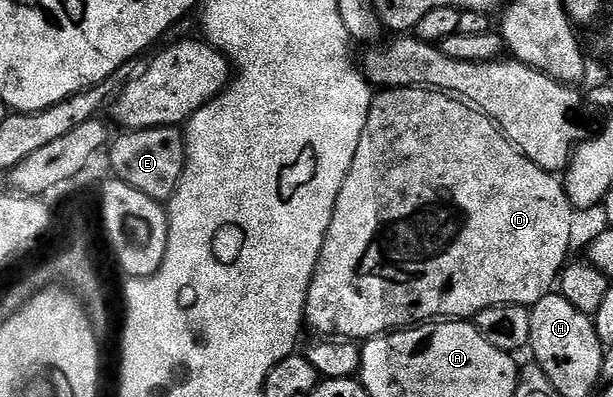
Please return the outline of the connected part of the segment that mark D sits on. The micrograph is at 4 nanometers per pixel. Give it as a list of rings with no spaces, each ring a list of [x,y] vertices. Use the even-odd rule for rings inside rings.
[[[388,88],[383,92],[377,93],[373,97],[368,115],[366,116],[366,124],[362,136],[358,140],[358,148],[354,152],[354,160],[350,168],[346,180],[342,184],[342,188],[338,192],[338,200],[334,204],[334,212],[330,220],[330,226],[324,237],[320,259],[316,264],[316,271],[312,276],[312,282],[308,285],[308,295],[304,304],[304,319],[307,329],[308,326],[312,330],[317,330],[320,336],[335,336],[340,340],[367,340],[369,338],[379,338],[381,334],[395,332],[401,328],[411,327],[413,324],[427,324],[433,320],[468,320],[478,312],[482,312],[486,308],[494,308],[495,306],[527,306],[529,308],[538,304],[538,300],[542,300],[557,285],[560,271],[564,269],[569,261],[568,245],[572,242],[572,214],[574,208],[570,204],[567,192],[564,191],[564,183],[555,173],[538,168],[538,164],[534,164],[530,160],[526,160],[526,156],[522,156],[509,142],[507,142],[501,134],[500,129],[494,125],[491,120],[466,106],[456,98],[451,98],[449,94],[440,94],[437,90],[417,90],[415,88]]]

